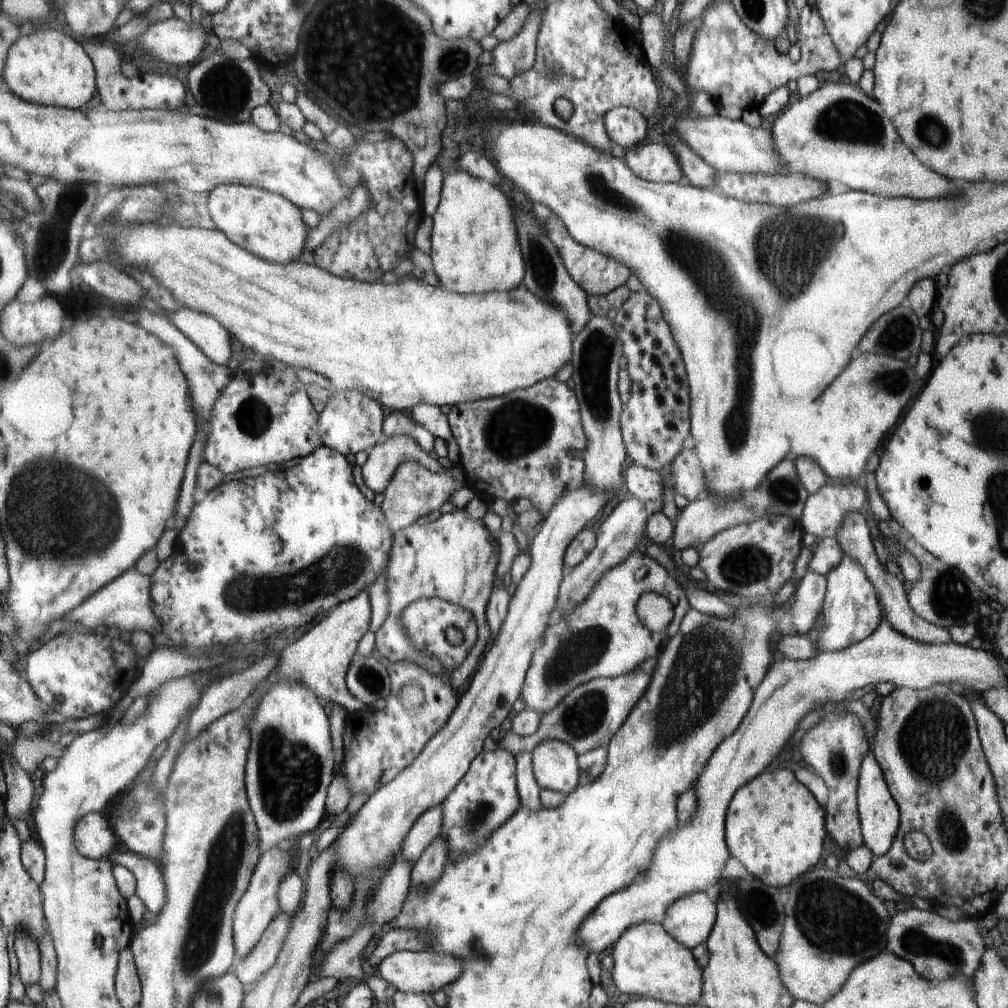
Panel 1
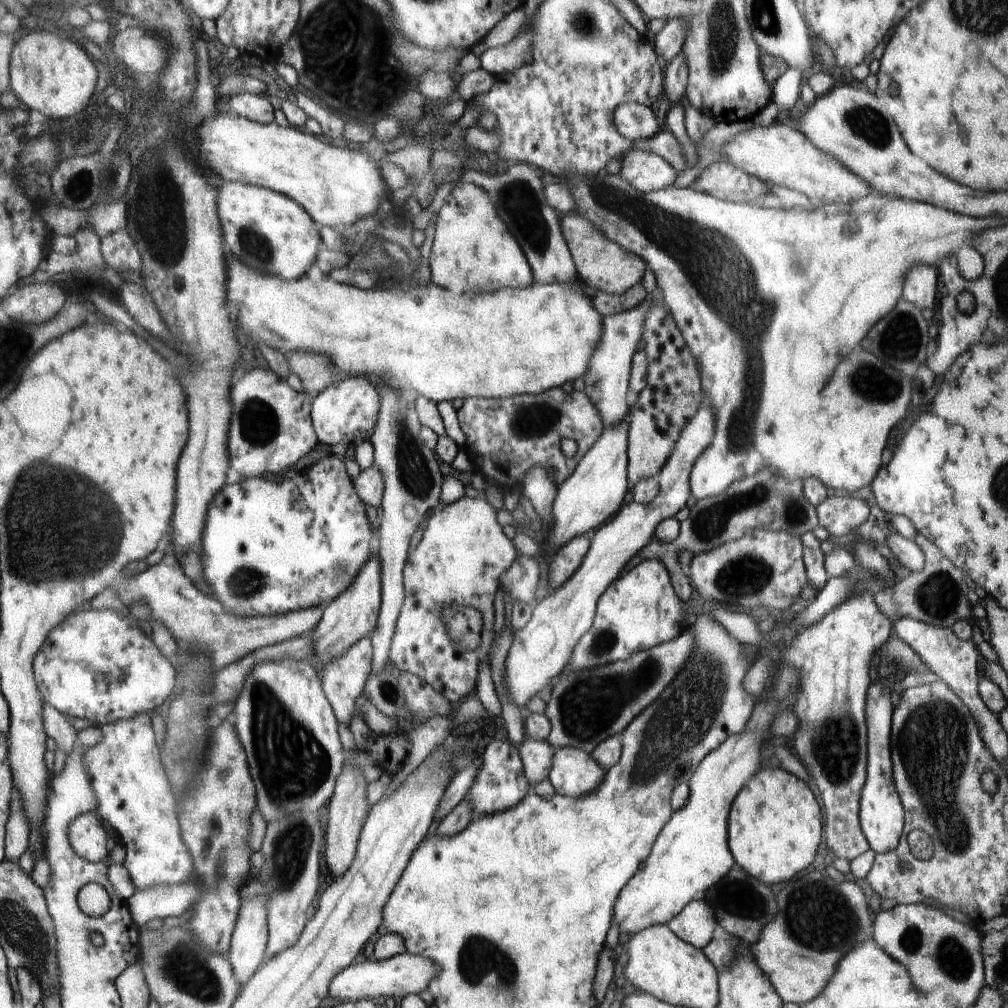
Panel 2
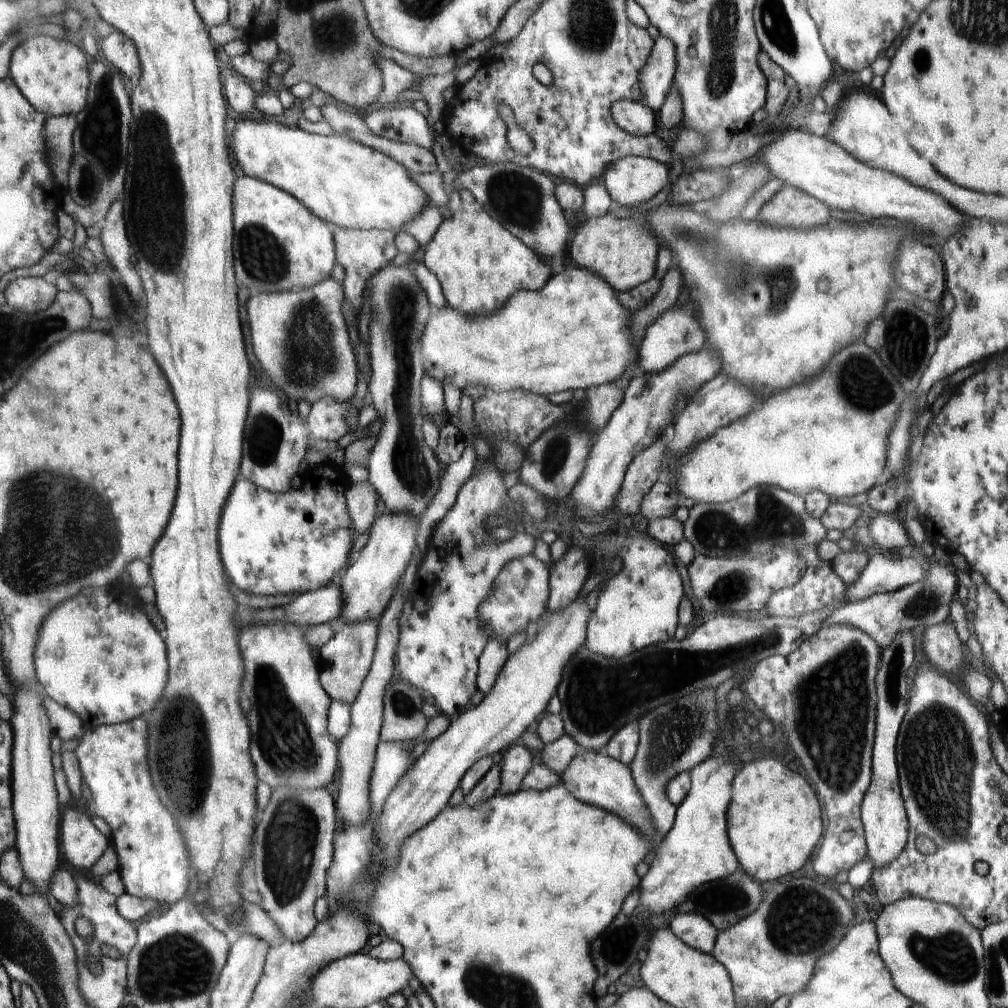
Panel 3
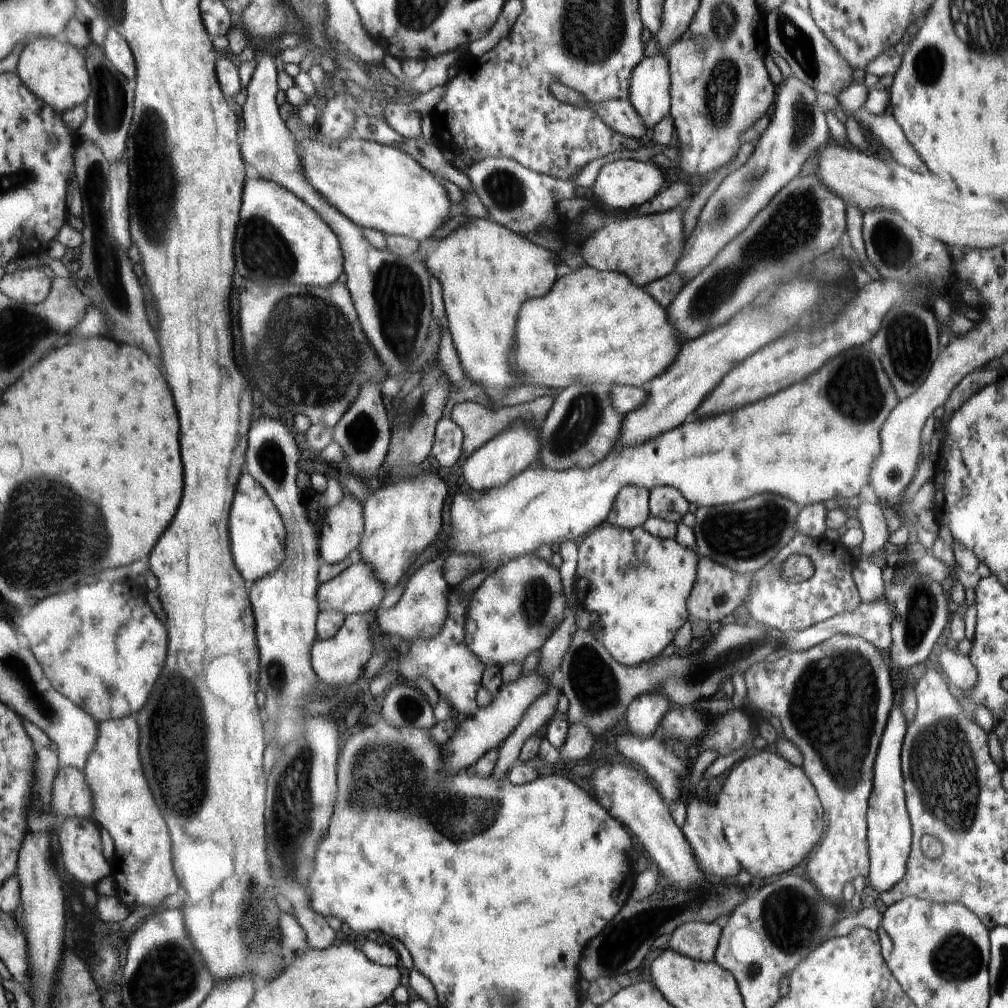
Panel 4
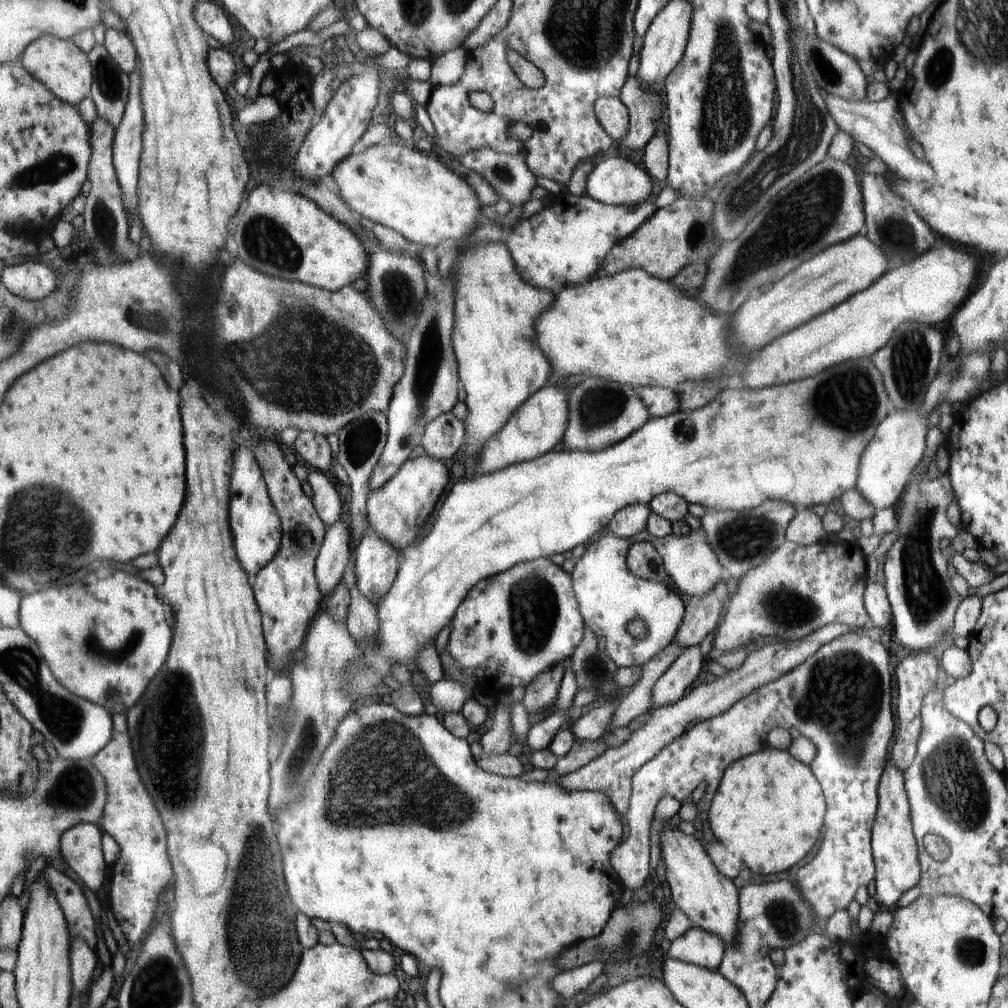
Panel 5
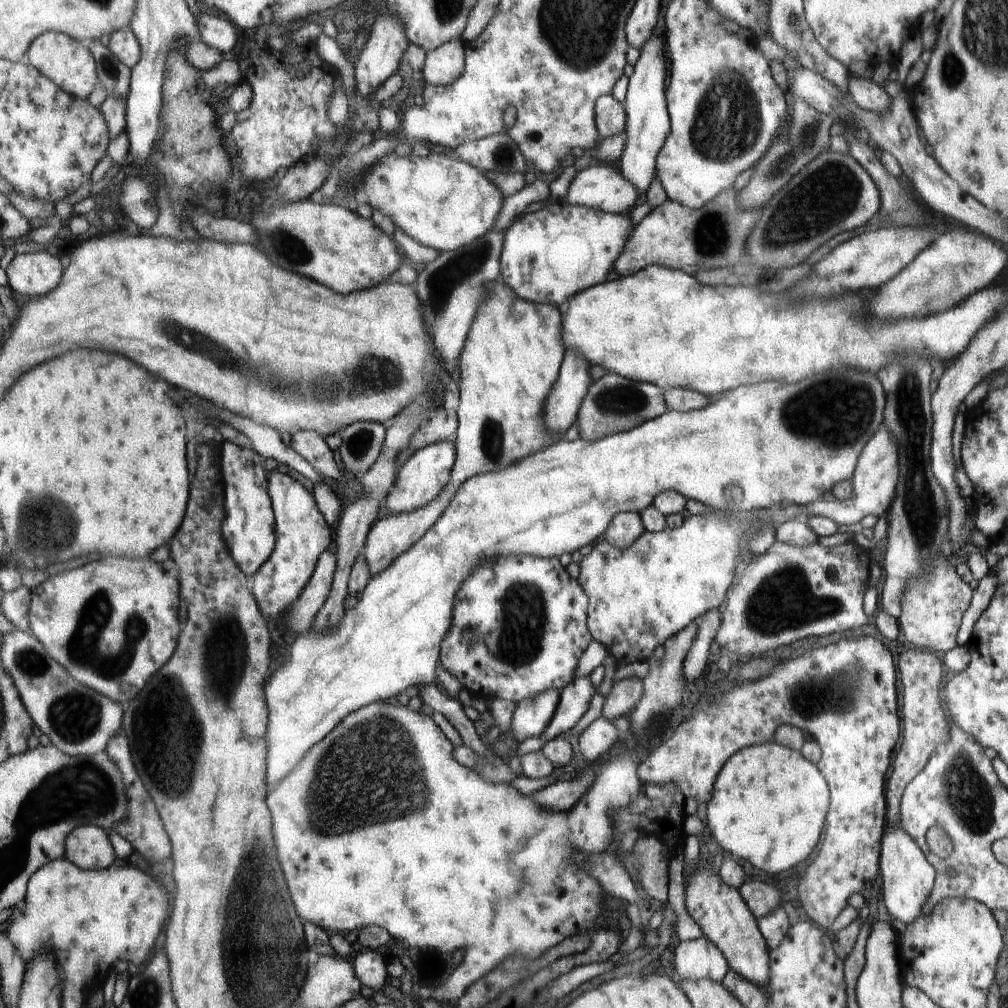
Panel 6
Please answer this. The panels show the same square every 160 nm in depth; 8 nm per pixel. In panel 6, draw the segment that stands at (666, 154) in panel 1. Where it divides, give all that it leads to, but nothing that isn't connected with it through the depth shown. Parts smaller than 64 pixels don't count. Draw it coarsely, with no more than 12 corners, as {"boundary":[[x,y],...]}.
{"boundary":[[612,166],[574,175],[568,204],[626,214],[643,200]]}

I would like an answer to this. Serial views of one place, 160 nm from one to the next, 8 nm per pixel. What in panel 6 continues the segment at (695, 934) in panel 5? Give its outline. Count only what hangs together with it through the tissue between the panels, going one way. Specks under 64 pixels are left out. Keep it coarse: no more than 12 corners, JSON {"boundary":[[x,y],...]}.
{"boundary":[[705,936],[676,946],[682,980],[722,984],[730,968]]}

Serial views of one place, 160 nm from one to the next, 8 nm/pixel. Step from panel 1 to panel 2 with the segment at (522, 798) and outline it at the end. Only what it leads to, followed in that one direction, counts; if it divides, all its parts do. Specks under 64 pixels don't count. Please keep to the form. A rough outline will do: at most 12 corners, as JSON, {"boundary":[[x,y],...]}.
{"boundary":[[526,737],[517,751],[530,786],[547,778],[555,749]]}

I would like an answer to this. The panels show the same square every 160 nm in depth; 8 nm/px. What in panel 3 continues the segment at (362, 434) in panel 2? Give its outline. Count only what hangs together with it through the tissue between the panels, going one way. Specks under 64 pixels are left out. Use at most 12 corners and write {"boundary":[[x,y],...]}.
{"boundary":[[331,396],[305,418],[314,438],[338,441],[349,431],[352,402]]}

